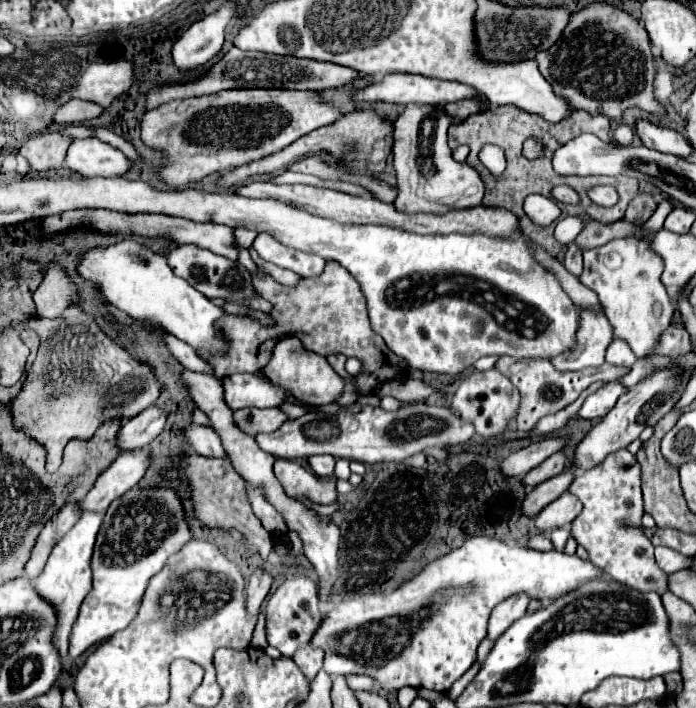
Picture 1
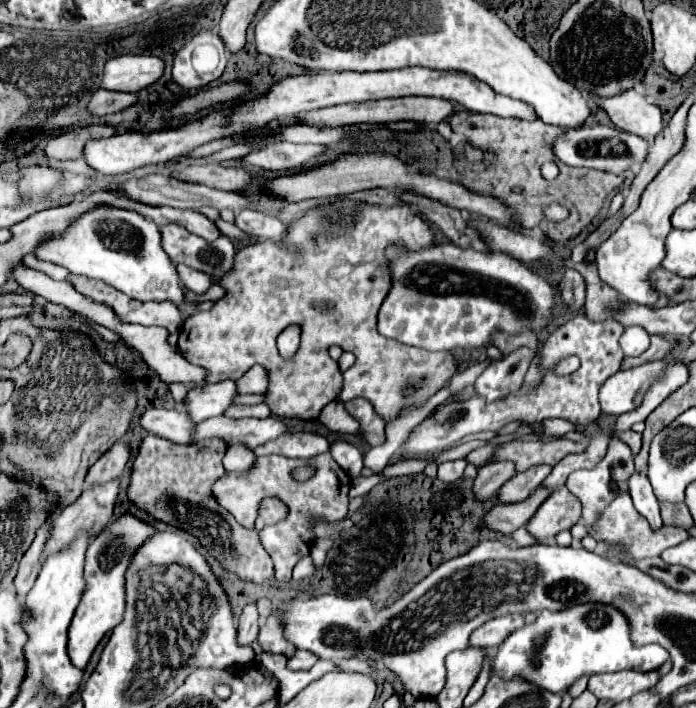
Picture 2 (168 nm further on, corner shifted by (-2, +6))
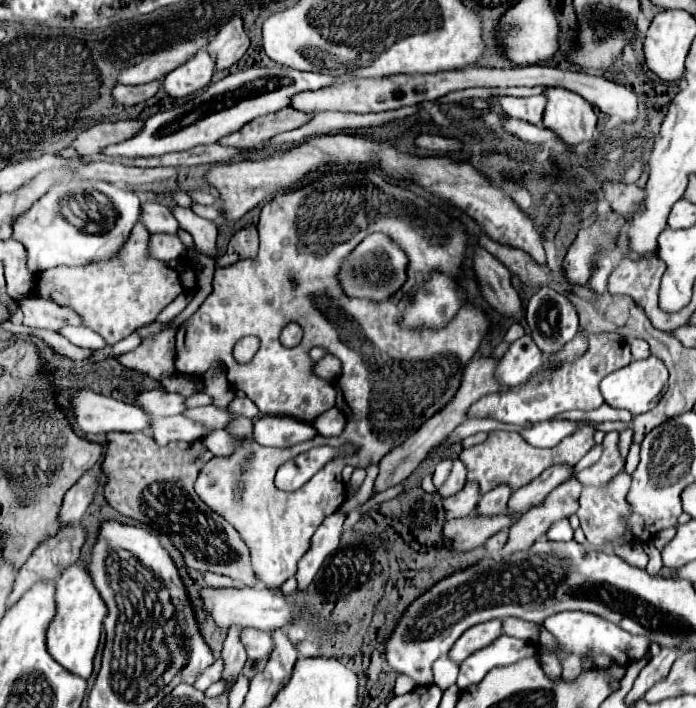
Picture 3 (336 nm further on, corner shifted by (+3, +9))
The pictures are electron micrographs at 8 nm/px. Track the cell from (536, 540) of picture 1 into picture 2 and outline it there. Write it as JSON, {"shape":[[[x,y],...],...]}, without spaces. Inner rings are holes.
{"shape":[[[525,528],[515,530],[515,532],[511,534],[511,538],[515,540],[515,544],[517,544],[517,546],[531,546],[531,544],[535,544],[535,538],[533,538]]]}

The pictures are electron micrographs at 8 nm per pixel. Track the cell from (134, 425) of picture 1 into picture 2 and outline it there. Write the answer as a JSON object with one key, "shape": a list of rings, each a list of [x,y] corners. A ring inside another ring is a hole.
{"shape":[[[123,442],[115,444],[115,448],[111,448],[111,452],[103,454],[89,468],[85,484],[93,486],[93,484],[105,484],[105,482],[117,480],[121,476],[121,472],[123,472],[123,466],[127,464],[127,460],[129,460],[129,448]]]}

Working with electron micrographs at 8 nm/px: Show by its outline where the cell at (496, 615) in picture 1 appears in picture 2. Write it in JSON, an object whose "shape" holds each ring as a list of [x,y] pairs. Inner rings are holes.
{"shape":[[[521,614],[499,616],[495,620],[489,620],[487,624],[483,624],[481,628],[477,628],[471,634],[469,646],[473,646],[473,648],[497,648],[511,632],[515,632],[523,624],[525,622],[523,622]]]}

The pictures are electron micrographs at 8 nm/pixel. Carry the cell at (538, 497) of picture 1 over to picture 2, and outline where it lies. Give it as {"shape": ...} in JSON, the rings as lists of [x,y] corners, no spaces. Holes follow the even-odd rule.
{"shape":[[[537,488],[527,500],[523,502],[515,502],[515,504],[497,504],[493,506],[485,518],[483,518],[483,526],[487,530],[499,532],[499,534],[511,534],[517,528],[525,526],[529,522],[529,518],[537,512],[537,508],[545,502],[545,498],[551,494],[551,490],[547,488]]]}

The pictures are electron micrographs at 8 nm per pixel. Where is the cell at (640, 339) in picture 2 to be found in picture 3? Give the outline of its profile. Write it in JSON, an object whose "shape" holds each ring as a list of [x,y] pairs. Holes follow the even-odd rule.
{"shape":[[[630,339],[629,345],[633,360],[646,359],[650,355],[650,347],[642,339]]]}

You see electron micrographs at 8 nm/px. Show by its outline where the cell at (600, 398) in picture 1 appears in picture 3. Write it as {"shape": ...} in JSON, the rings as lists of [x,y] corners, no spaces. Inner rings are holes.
{"shape":[[[650,355],[648,359],[642,359],[642,361],[632,361],[630,365],[606,375],[600,383],[600,391],[602,391],[602,397],[604,401],[614,407],[614,409],[626,409],[630,411],[632,415],[640,415],[640,413],[646,413],[648,409],[652,409],[664,389],[666,389],[666,383],[668,383],[668,369],[664,365],[662,359]]]}

